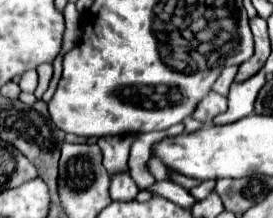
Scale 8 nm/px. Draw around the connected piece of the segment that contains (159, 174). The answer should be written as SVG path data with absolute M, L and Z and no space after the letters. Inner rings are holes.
M153 157L148 162L148 168L150 173L156 178L157 181L160 180L168 180L168 169L167 167L160 161L160 159Z

